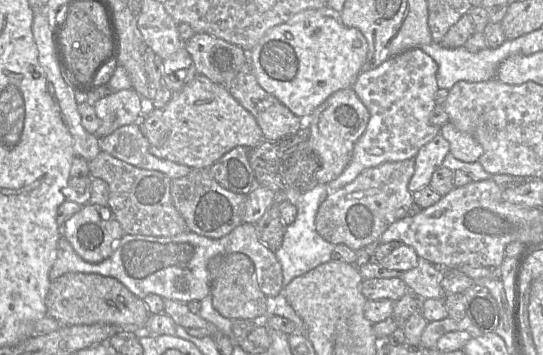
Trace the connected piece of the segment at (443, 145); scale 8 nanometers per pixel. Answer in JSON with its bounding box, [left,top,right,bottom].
[408,133,449,193]

